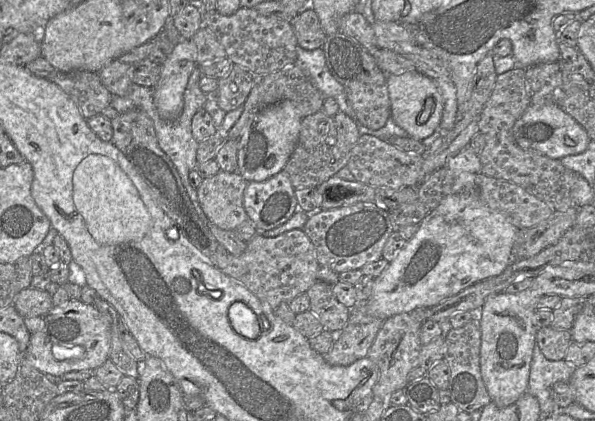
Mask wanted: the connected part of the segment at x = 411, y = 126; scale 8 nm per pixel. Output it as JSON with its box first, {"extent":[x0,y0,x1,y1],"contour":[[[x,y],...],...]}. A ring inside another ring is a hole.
{"extent":[387,71,444,141],"contour":[[[418,71],[387,76],[391,117],[395,123],[413,139],[422,141],[431,136],[440,125],[444,109],[444,100],[436,81]]]}

